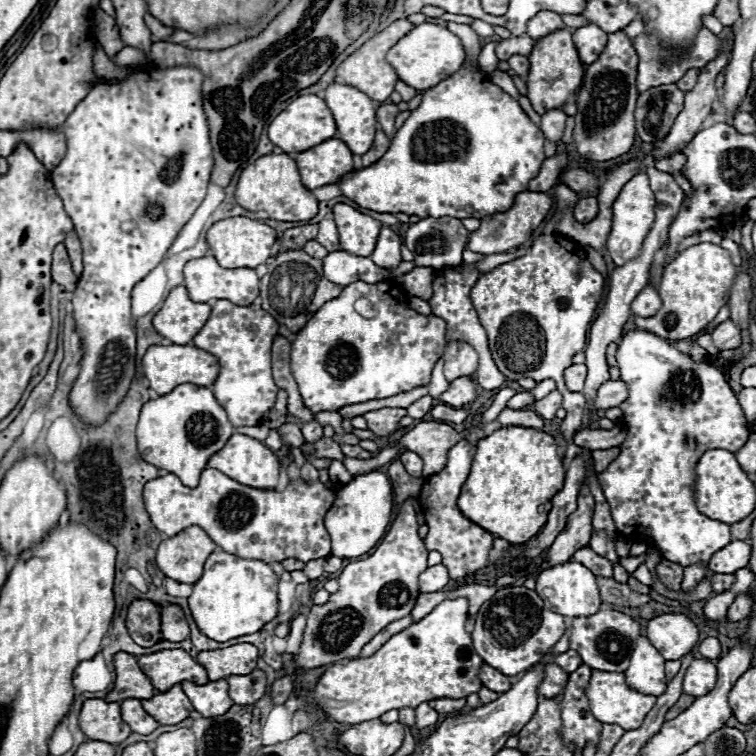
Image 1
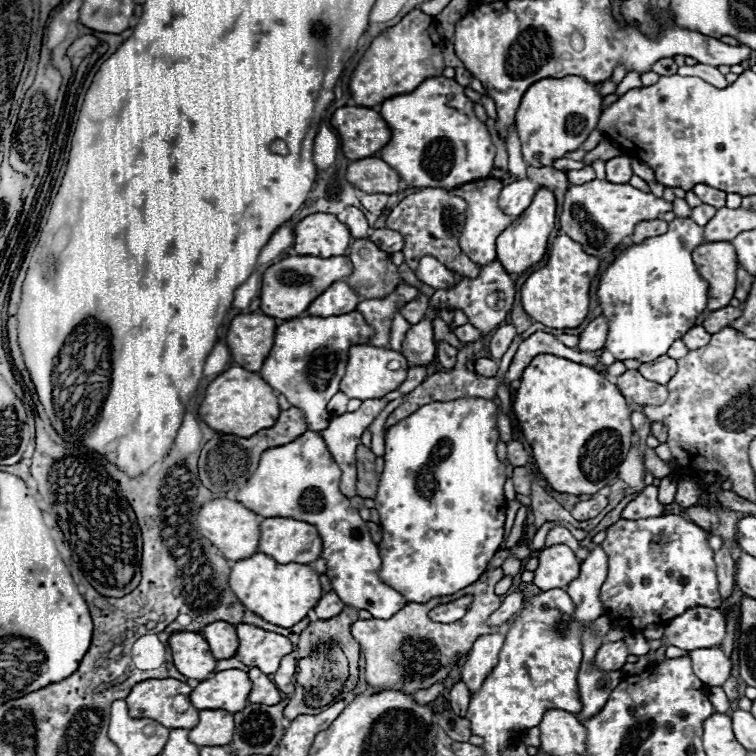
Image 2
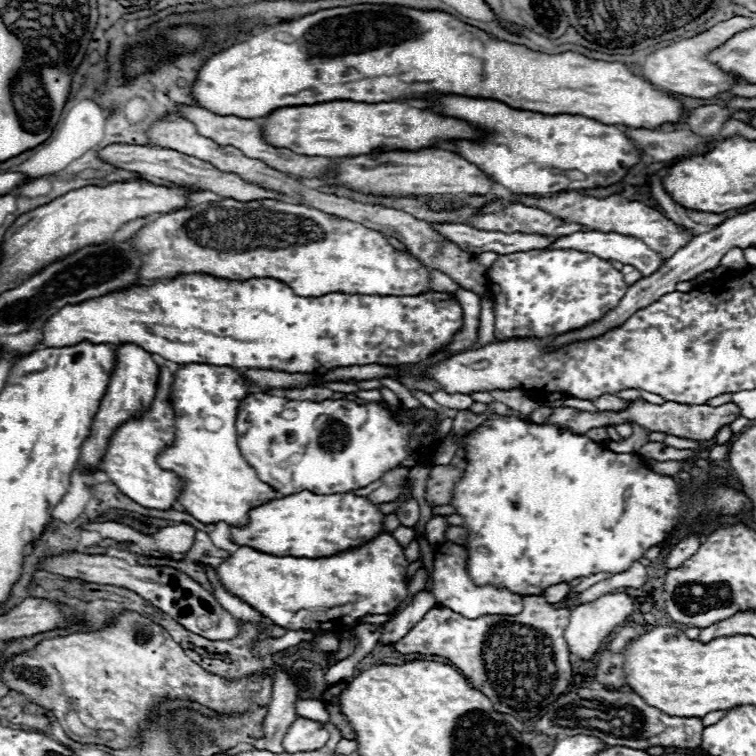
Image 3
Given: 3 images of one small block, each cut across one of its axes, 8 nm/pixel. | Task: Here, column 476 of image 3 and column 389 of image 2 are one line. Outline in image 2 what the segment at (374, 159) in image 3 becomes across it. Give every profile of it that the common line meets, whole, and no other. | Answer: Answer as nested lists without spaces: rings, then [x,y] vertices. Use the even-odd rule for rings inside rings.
[[[362,158],[346,168],[346,180],[366,194],[394,194],[398,174],[380,158]]]

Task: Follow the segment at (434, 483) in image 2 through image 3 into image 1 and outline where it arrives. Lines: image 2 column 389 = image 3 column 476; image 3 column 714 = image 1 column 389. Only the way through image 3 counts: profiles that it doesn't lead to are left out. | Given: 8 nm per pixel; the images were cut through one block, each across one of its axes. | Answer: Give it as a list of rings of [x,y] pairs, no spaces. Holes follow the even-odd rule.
[[[370,472],[356,476],[338,494],[326,512],[324,526],[332,538],[332,554],[340,558],[356,558],[374,548],[386,532],[392,516],[392,484],[384,472]]]

